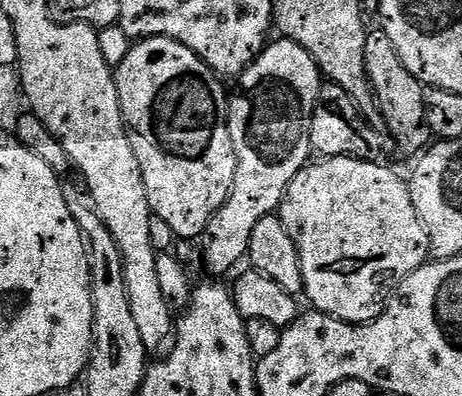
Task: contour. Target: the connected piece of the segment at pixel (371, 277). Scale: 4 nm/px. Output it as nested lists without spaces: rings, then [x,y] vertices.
[[[352,157],[311,162],[288,185],[282,199],[280,217],[300,253],[304,295],[310,298],[309,306],[345,323],[374,322],[386,310],[392,292],[431,258],[430,238],[416,213],[416,205],[412,205],[409,182],[382,165]]]

